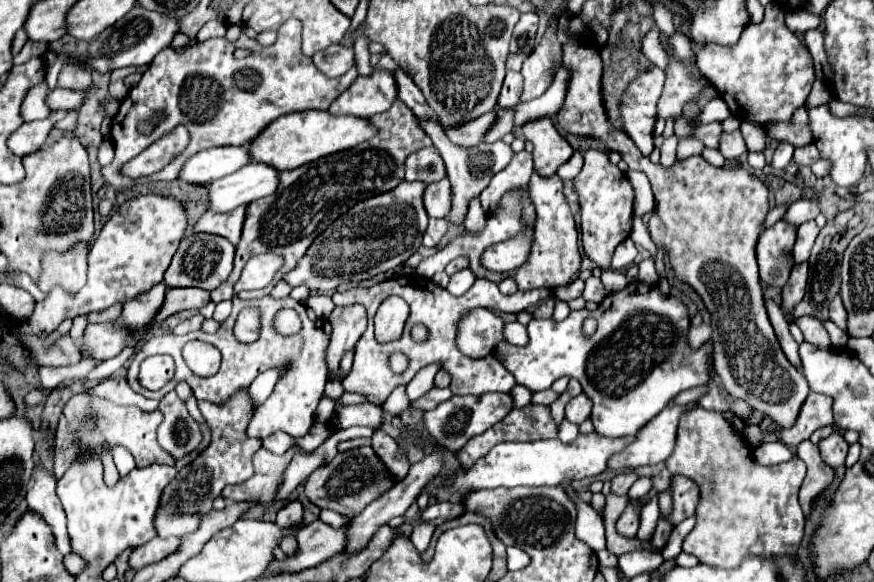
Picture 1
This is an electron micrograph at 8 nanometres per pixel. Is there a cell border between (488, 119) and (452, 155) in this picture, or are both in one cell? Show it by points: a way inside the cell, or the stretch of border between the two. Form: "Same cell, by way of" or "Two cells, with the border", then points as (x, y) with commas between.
Two cells, with the border (444, 128), (445, 135), (448, 136), (449, 141), (458, 144), (458, 146), (473, 148), (484, 143)

